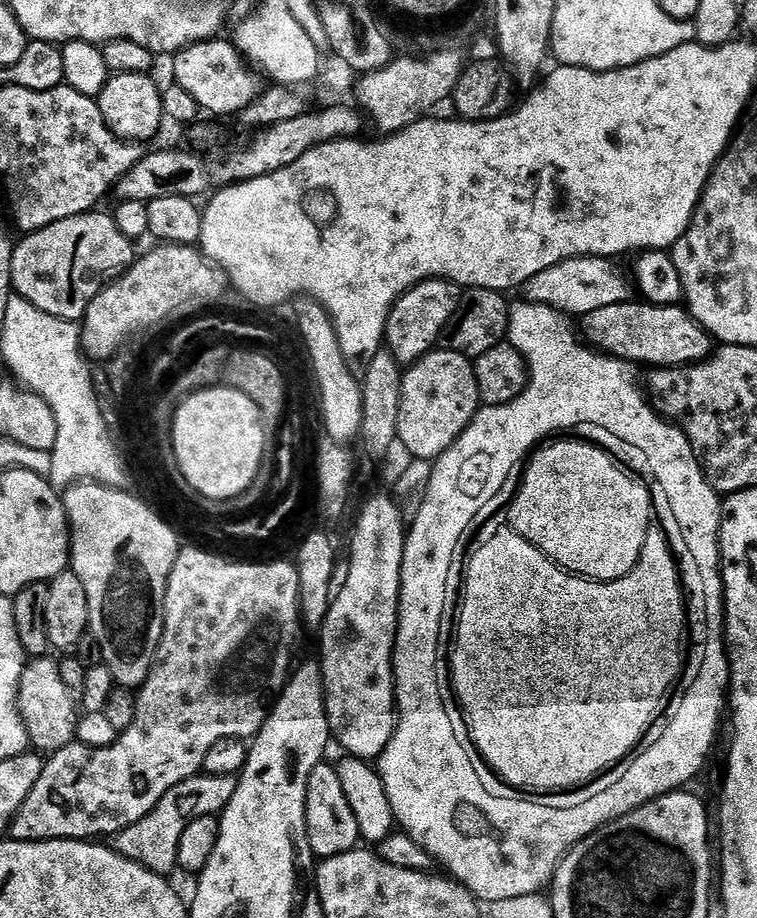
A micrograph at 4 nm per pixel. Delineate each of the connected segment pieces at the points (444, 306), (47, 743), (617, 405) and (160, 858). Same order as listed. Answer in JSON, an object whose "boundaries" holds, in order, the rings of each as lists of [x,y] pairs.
{"boundaries":[[[[426,280],[423,284],[405,292],[392,308],[388,315],[388,325],[384,331],[387,351],[401,366],[411,366],[429,352],[433,351],[440,343],[440,335],[450,322],[450,314],[458,306],[461,289],[451,280]]],[[[51,655],[38,656],[25,663],[16,699],[29,745],[40,754],[57,752],[76,740],[78,700],[70,690],[66,690],[66,682],[62,682],[60,660],[52,659]]],[[[513,303],[508,313],[508,335],[506,340],[507,343],[513,344],[515,348],[524,355],[525,360],[528,362],[528,387],[525,388],[524,392],[518,398],[514,398],[514,402],[503,404],[502,406],[494,406],[493,408],[487,406],[481,407],[480,411],[477,412],[476,417],[468,423],[466,431],[461,436],[456,437],[460,446],[464,446],[464,448],[458,450],[458,454],[462,452],[462,460],[474,454],[474,458],[478,458],[476,468],[482,468],[480,464],[488,464],[486,470],[508,470],[508,472],[504,472],[504,480],[500,480],[500,484],[492,484],[492,480],[484,480],[484,484],[480,484],[480,508],[476,508],[476,512],[472,512],[472,516],[468,516],[468,520],[464,520],[464,528],[460,528],[460,535],[465,539],[468,536],[465,529],[468,528],[469,525],[481,520],[481,518],[486,518],[486,514],[488,514],[488,516],[495,515],[496,518],[498,518],[498,530],[500,530],[500,521],[503,519],[506,520],[507,524],[512,521],[512,508],[516,508],[516,500],[520,500],[520,492],[524,492],[524,484],[528,484],[528,470],[520,470],[517,457],[521,456],[521,452],[524,452],[525,448],[528,448],[528,445],[532,444],[533,440],[536,440],[538,436],[541,436],[541,433],[548,432],[551,428],[575,424],[576,420],[578,420],[578,422],[594,422],[594,424],[600,426],[600,440],[602,440],[602,434],[604,434],[604,444],[606,444],[608,448],[612,448],[614,452],[620,454],[620,458],[624,458],[626,462],[630,462],[632,466],[636,466],[638,470],[642,470],[644,475],[644,496],[648,496],[648,501],[653,508],[653,515],[658,518],[660,518],[660,515],[666,518],[660,522],[661,527],[663,528],[661,539],[664,540],[664,548],[668,548],[668,560],[672,560],[672,572],[676,572],[676,583],[679,585],[676,588],[676,592],[684,588],[684,600],[680,598],[680,612],[686,610],[690,616],[696,614],[696,608],[692,606],[694,602],[686,602],[686,596],[688,596],[688,591],[690,590],[689,588],[696,588],[696,600],[698,600],[698,596],[702,595],[702,593],[711,593],[715,589],[714,582],[719,583],[722,578],[720,574],[720,513],[722,511],[722,500],[718,493],[708,485],[708,480],[704,477],[704,472],[700,468],[699,462],[696,461],[696,455],[690,446],[690,442],[686,438],[686,434],[681,428],[676,427],[675,424],[657,416],[655,410],[652,409],[652,405],[648,403],[645,393],[641,391],[641,389],[640,392],[636,389],[637,383],[634,380],[620,380],[616,374],[612,374],[612,370],[610,370],[610,366],[608,366],[607,354],[601,354],[596,350],[589,350],[587,347],[584,347],[585,349],[582,348],[572,338],[572,330],[568,326],[570,320],[565,313],[559,312],[557,308],[551,308],[545,304],[519,303],[520,304]]],[[[197,774],[178,782],[169,790],[150,814],[146,814],[138,822],[134,822],[128,828],[115,833],[114,847],[120,855],[146,866],[151,872],[167,877],[168,872],[176,872],[178,865],[178,842],[182,838],[182,830],[199,816],[216,816],[223,813],[224,807],[230,802],[230,798],[236,789],[237,777],[235,776],[209,776]]]]}

